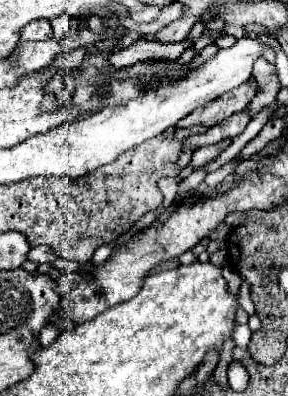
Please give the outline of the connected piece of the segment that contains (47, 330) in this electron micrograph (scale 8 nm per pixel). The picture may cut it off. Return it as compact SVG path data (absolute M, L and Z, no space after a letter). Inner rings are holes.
M54 324L44 326L42 332L40 332L40 348L46 348L46 346L56 338L56 336L58 336L58 328L56 328Z

